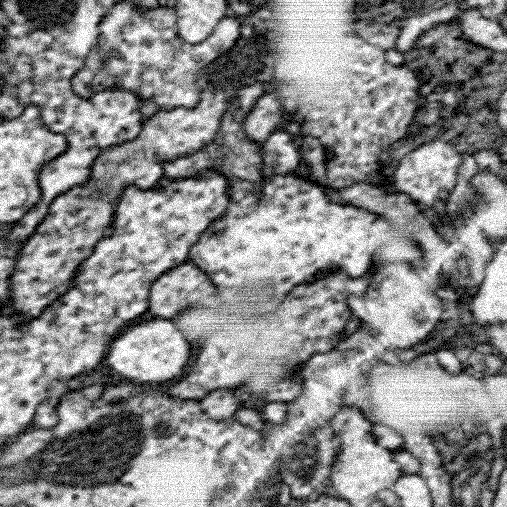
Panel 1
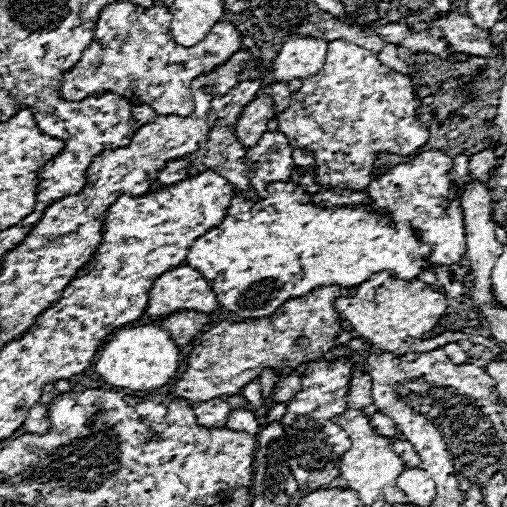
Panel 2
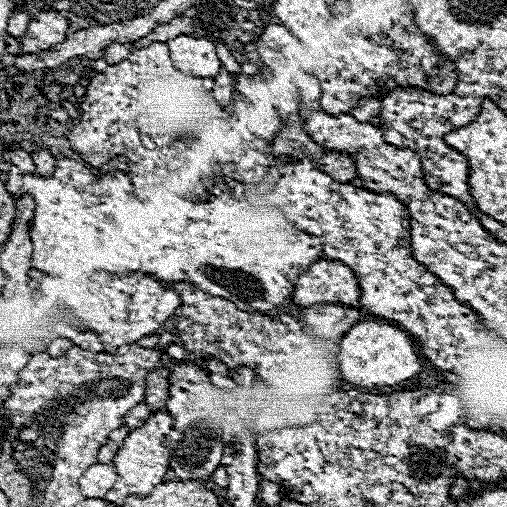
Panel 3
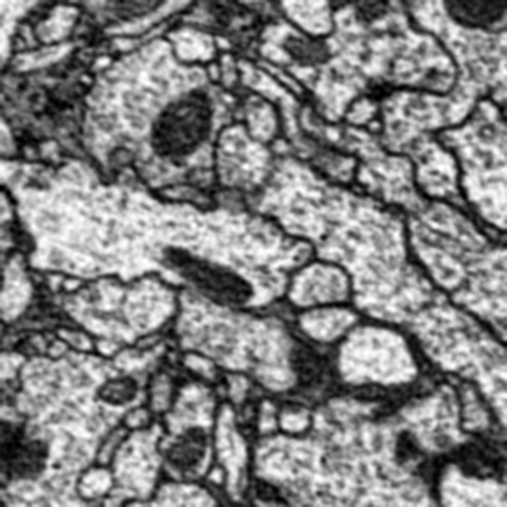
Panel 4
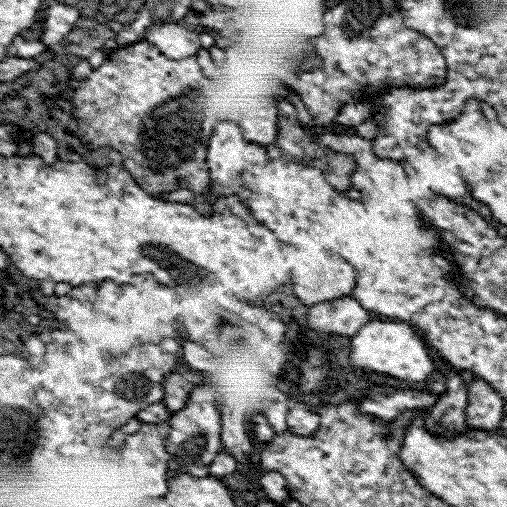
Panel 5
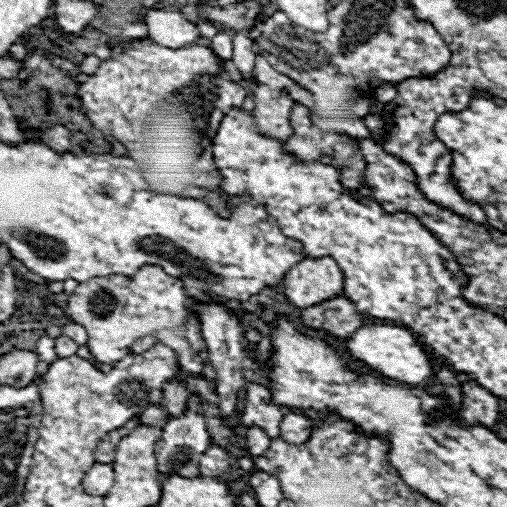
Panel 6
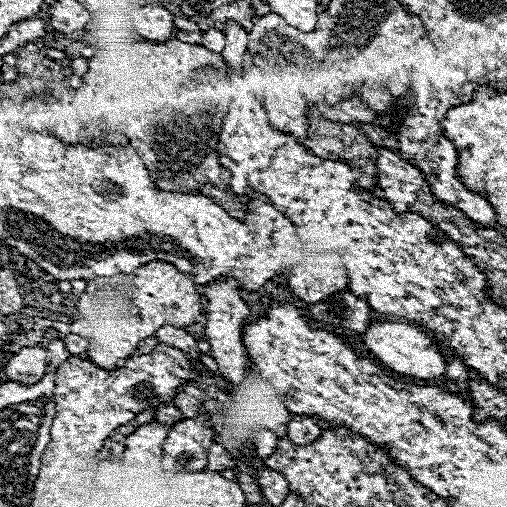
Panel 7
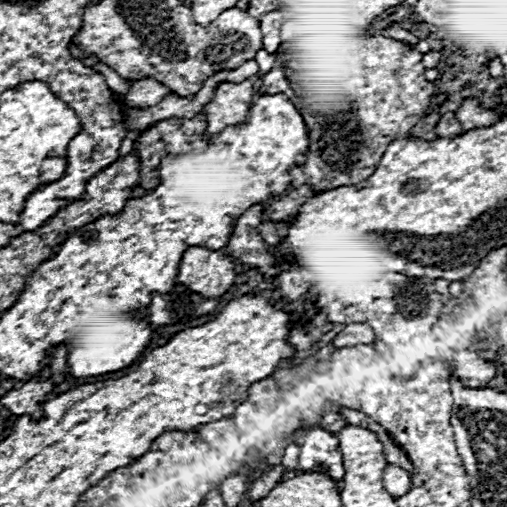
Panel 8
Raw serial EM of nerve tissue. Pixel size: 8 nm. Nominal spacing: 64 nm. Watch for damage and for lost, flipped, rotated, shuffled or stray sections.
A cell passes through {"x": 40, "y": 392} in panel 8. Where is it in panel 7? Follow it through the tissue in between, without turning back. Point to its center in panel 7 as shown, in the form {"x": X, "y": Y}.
{"x": 490, "y": 402}

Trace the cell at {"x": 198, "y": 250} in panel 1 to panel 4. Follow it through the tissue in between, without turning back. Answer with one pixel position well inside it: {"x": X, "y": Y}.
{"x": 88, "y": 229}

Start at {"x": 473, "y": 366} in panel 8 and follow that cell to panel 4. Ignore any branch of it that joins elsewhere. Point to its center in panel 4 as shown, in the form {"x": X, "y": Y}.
{"x": 2, "y": 370}

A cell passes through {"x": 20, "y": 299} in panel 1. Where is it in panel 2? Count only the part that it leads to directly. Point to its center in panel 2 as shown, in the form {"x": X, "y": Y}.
{"x": 32, "y": 277}

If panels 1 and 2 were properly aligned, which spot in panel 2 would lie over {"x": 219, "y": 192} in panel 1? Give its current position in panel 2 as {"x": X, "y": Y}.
{"x": 213, "y": 198}

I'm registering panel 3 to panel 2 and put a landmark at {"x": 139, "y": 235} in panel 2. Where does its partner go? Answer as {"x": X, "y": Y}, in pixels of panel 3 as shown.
{"x": 372, "y": 231}

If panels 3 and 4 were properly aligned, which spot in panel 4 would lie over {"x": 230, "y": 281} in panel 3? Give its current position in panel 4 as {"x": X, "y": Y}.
{"x": 225, "y": 285}

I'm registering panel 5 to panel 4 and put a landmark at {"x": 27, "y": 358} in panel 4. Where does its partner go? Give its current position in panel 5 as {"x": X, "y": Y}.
{"x": 20, "y": 364}

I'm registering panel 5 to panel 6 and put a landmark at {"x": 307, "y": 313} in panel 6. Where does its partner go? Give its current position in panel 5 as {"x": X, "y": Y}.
{"x": 315, "y": 309}

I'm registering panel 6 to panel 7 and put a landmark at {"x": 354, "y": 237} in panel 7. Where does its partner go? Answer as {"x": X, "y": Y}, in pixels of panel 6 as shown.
{"x": 346, "y": 239}

